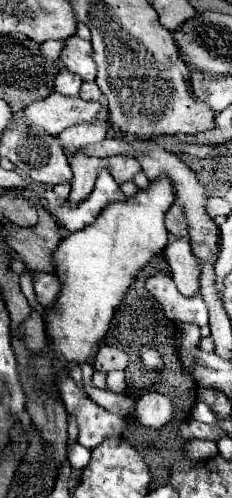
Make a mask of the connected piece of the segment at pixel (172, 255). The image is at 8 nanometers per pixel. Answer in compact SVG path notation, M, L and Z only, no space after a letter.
M174 240L164 248L164 256L172 268L172 280L184 296L198 294L198 262L190 254L190 244L184 240Z

